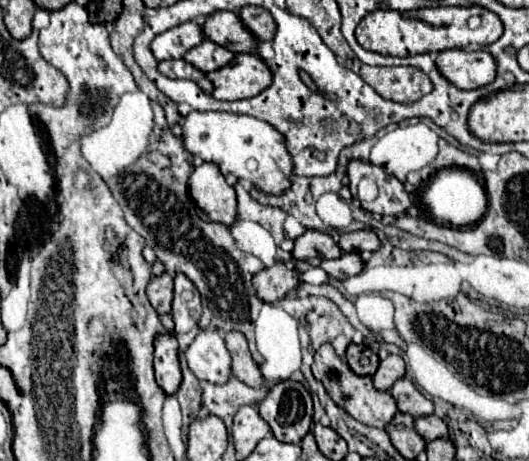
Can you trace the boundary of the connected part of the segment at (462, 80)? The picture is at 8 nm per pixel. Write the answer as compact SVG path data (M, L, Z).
M447 49L447 51L439 53L435 63L437 63L437 69L441 71L441 75L459 89L477 89L477 87L491 83L495 79L495 69L497 69L495 59L483 49L473 51L473 53L469 53L465 49Z

